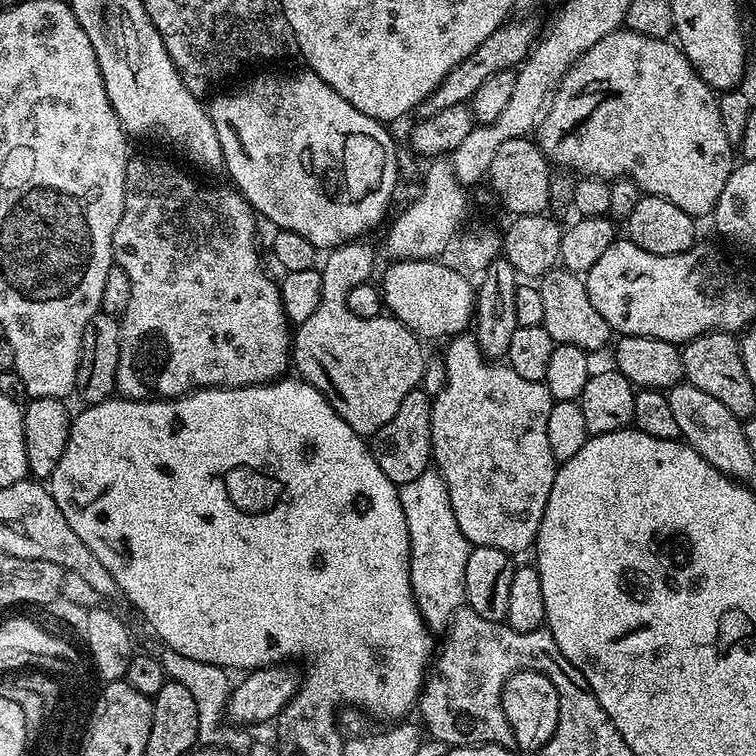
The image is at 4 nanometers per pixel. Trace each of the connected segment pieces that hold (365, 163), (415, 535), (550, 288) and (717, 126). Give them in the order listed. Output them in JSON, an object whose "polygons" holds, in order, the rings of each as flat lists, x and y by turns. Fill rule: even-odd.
{"polygons":[[[311,70,303,71,288,72,285,76,256,76,249,84,242,85,237,92,224,92,221,96,213,95,212,104,207,105,207,110,209,118,214,122,218,142,222,146,224,168,229,178,233,180,229,181,236,191,247,198,249,204,261,217,264,215,270,223,276,224,272,226,277,229,294,230,302,234,302,238,306,238,306,242,313,244,316,249,327,250,336,248,340,244,349,244,351,240,367,237,369,235,367,232,371,228,383,222,388,206,392,202,392,194,396,190,396,144,381,121,362,114,362,110,354,110,354,106,350,106,350,102,346,102,346,98,342,98,338,90,326,86,326,82,318,78,318,74,314,74]],[[435,470,424,472,414,482,399,485,402,514,406,514,406,530,410,540,408,561,410,562,410,586,412,597,416,600,418,610,422,614,429,632,443,634,452,623,454,614,459,608,465,607,464,591,466,590,466,558,470,555,473,545,469,544,466,534,458,530,458,520,454,518,454,510,450,506,450,494,446,490,446,482]],[[563,266,551,268,545,276,539,277,538,287,542,294,542,318,546,334,555,344,578,346,583,352,595,354,613,339,611,326,594,310,594,302,590,302,588,285,583,275,577,274]],[[617,30,606,34,602,42,594,42,586,54,577,58,576,64,566,73,556,89,550,107,545,111,538,125,538,143,544,151,545,158,557,169,567,170,581,177,596,176,600,180,613,181,627,178,639,186,641,193,658,198,666,198,666,202,674,202,678,210,686,210,693,218,701,218,707,214,715,213,716,203,722,194,722,186,726,186,726,178,730,178,734,167,734,146,726,138,726,130,722,130,722,118,718,114,718,96,714,89,694,70,694,66,686,58,684,51,671,39,659,40,646,38,646,34,638,34,627,30]]]}

